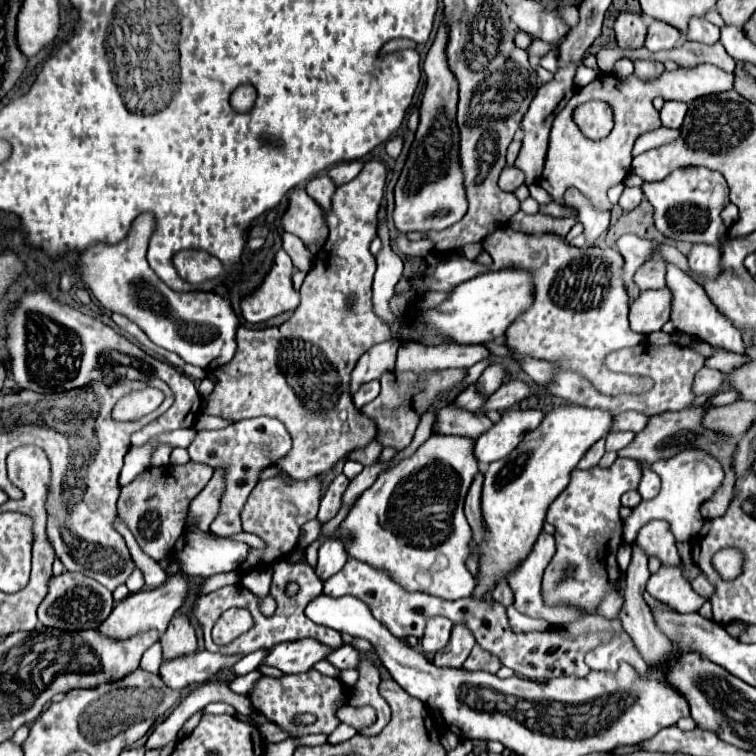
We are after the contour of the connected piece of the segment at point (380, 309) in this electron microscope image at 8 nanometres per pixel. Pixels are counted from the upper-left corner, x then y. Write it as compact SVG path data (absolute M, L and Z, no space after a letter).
M385 219L380 223L378 228L378 237L382 239L382 249L376 255L378 261L378 269L374 275L374 295L372 295L372 303L374 303L374 313L388 325L394 325L396 315L390 311L390 299L394 295L394 287L402 277L402 257L390 247L390 236L388 221Z

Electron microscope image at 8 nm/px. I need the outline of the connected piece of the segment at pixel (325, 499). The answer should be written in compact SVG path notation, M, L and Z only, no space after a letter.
M338 475L330 487L326 489L326 493L322 495L320 501L320 511L317 513L317 519L321 524L325 524L331 520L341 508L342 495L348 487L350 479L346 475Z

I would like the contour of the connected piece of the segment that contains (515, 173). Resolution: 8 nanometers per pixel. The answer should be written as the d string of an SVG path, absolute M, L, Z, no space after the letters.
M514 165L512 167L506 167L500 175L500 181L498 181L498 187L502 187L502 191L514 191L516 187L520 187L524 183L524 175L522 171L518 171Z

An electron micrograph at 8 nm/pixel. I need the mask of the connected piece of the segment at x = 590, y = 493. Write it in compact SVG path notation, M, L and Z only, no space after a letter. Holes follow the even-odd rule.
M616 459L612 467L592 467L586 471L574 469L570 475L568 487L554 499L554 503L548 509L546 521L556 527L554 539L556 539L556 555L550 561L550 565L544 571L544 583L542 583L542 599L546 605L554 603L574 603L576 607L582 607L584 611L594 611L598 607L598 599L606 595L606 591L620 591L620 579L622 571L618 567L618 561L614 557L614 547L622 545L622 519L620 519L620 497L638 487L638 481L642 477L642 467L634 459ZM568 565L576 565L578 569L574 575L566 581L562 581L562 571Z

